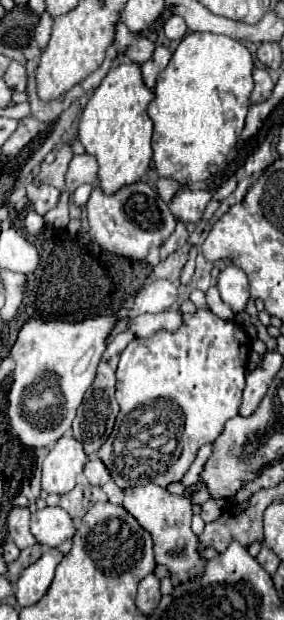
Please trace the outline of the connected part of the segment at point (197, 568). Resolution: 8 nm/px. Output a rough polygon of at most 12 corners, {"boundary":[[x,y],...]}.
{"boundary":[[191,484],[123,490],[121,506],[153,536],[173,580],[201,576]]}

